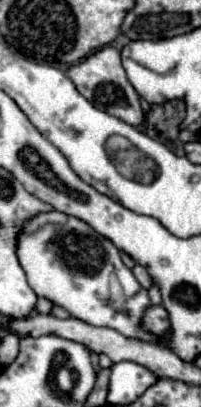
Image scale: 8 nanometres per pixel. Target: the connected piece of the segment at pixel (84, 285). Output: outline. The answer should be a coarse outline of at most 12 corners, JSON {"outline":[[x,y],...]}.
{"outline":[[56,210],[18,258],[40,298],[92,326],[138,330],[148,292],[120,250]]}

